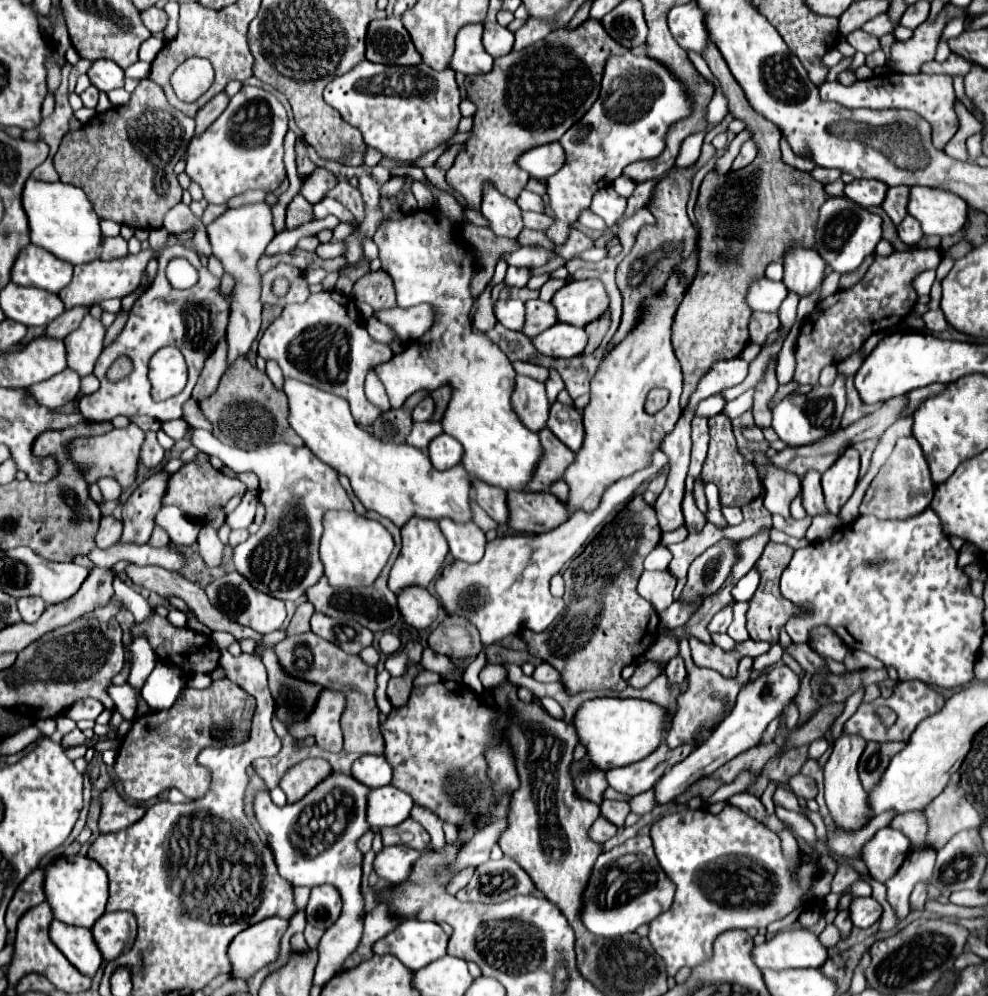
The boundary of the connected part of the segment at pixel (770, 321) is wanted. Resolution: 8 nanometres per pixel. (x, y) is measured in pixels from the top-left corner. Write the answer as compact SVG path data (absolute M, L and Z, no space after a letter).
M760 311L752 313L750 319L750 339L756 343L764 343L770 333L774 333L780 327L778 313L776 315L764 315Z

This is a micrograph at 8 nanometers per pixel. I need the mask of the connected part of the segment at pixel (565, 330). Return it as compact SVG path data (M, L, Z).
M556 323L552 329L546 329L544 333L536 335L532 343L542 355L574 357L584 351L588 343L588 335L582 327L574 327L568 323Z

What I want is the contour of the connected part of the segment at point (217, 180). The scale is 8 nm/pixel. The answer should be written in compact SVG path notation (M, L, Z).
M242 87L226 111L186 151L186 173L196 181L208 203L226 203L248 189L274 191L286 177L284 169L286 109L276 95L260 87Z

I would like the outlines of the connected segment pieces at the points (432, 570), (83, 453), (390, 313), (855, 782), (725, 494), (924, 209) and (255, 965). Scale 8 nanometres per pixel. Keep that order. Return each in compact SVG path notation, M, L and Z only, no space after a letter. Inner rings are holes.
M420 517L410 519L402 527L402 551L390 571L388 587L394 593L400 593L406 587L424 587L426 589L440 575L446 555L448 555L448 541L442 535L438 523L430 521L430 519L420 519Z
M130 423L124 429L112 429L110 433L104 433L100 437L74 439L70 443L70 453L72 453L74 461L86 469L88 483L96 483L98 477L114 477L122 487L128 487L128 485L132 485L132 481L136 477L138 453L140 453L142 441L144 441L144 431Z
M422 303L416 307L408 307L408 309L392 307L384 311L374 311L374 315L386 325L390 325L404 343L408 343L408 341L420 339L434 325L436 311L432 305Z
M842 731L834 743L834 751L828 763L824 765L824 787L826 787L824 797L830 809L830 815L836 821L836 827L864 827L864 823L868 823L868 819L860 819L860 815L864 815L864 799L868 795L862 789L860 779L858 779L858 759L864 747L866 747L864 737L848 735Z
M720 413L720 415L710 417L708 425L710 425L710 449L708 449L708 457L704 461L704 467L702 467L702 479L718 485L722 505L744 507L744 505L752 503L754 499L762 497L762 487L760 487L762 481L756 473L754 463L746 461L742 457L742 453L738 451L730 419L724 413Z
M912 187L906 211L920 221L924 235L948 237L964 227L968 205L948 191Z
M268 917L248 929L244 929L228 947L232 959L232 973L248 979L258 969L274 963L280 955L280 939L286 933L290 921L282 917Z

